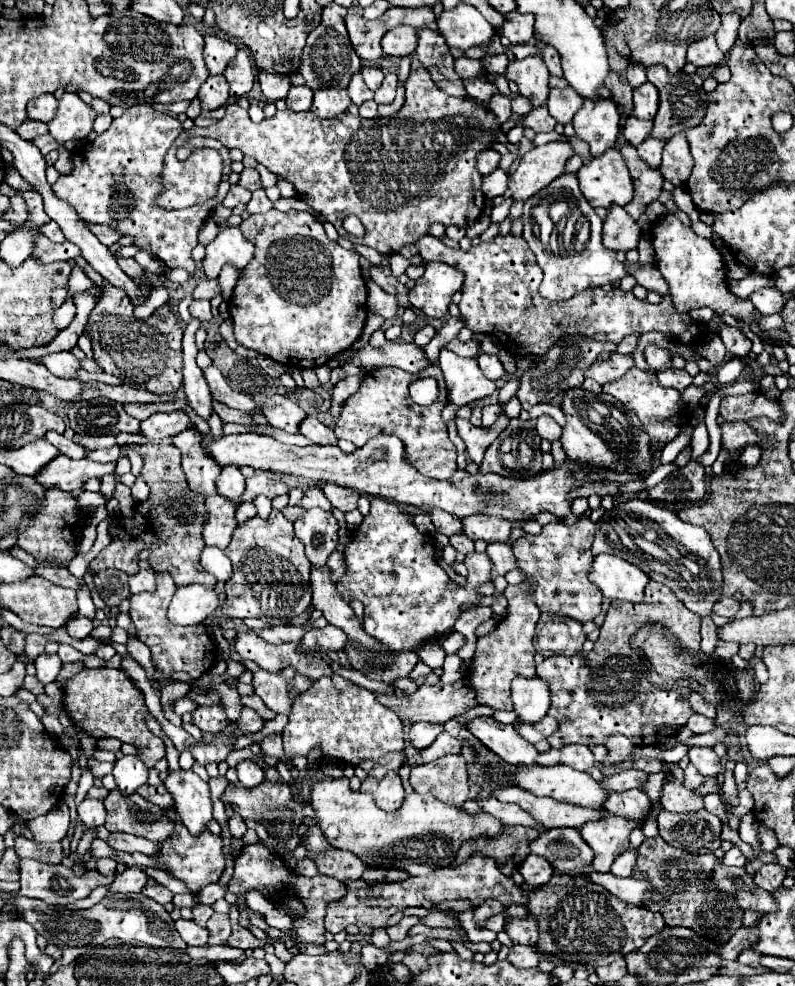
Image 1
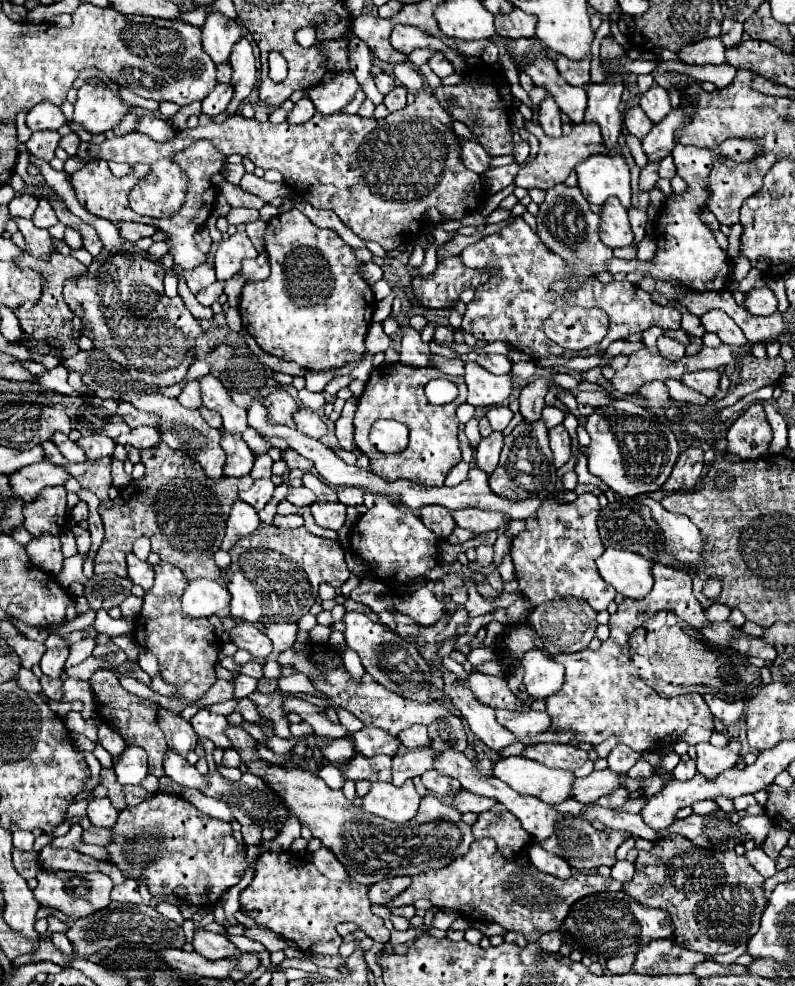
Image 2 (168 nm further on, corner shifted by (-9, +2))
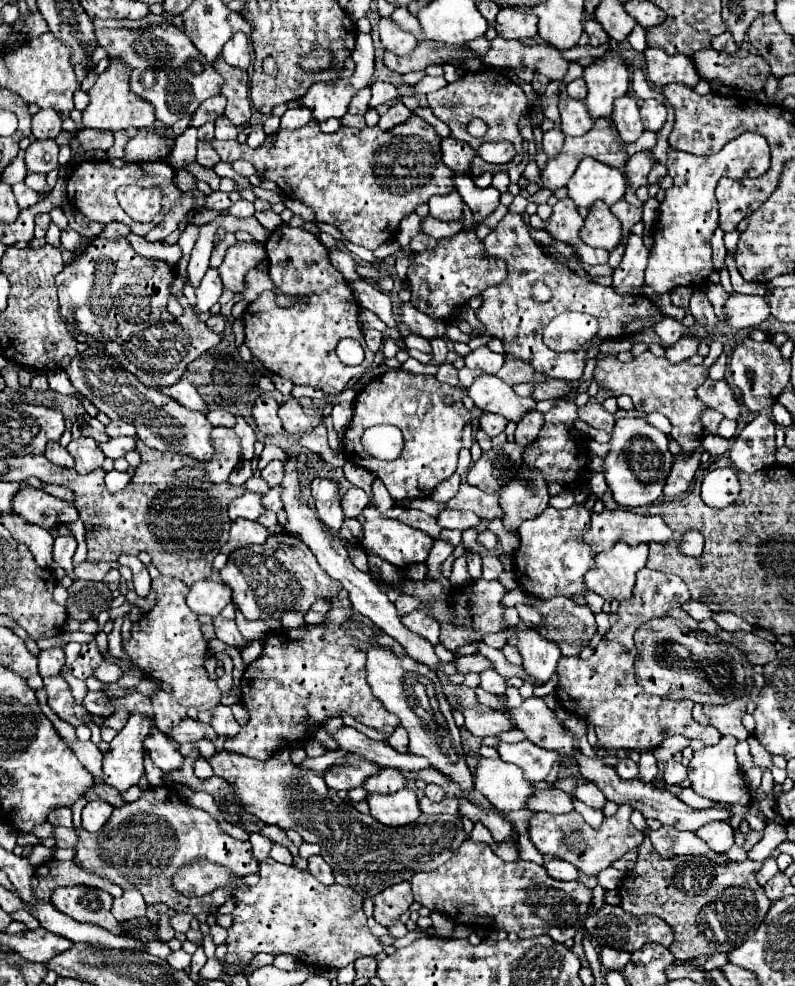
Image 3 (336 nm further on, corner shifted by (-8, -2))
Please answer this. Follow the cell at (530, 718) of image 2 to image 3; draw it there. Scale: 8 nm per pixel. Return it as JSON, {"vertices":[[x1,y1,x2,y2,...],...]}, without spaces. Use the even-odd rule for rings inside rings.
{"vertices":[[456,706,466,722,464,726,474,734,474,736,500,736,502,732,510,732,510,730,516,730,516,726,512,724,512,720,504,714,504,712,498,712,498,710,492,710,488,706,478,706,478,708,462,708,462,706]]}

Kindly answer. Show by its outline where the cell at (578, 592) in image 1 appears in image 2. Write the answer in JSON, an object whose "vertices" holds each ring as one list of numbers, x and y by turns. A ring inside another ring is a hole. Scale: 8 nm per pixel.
{"vertices":[[581,494,571,504,555,500,543,502,537,516,525,520,527,528,513,540,511,556,519,580,519,592,525,594,533,606,549,602,555,596,573,596,585,600,593,610,607,610,615,590,599,578,595,566,595,560,605,550,597,532,599,510,597,496]]}

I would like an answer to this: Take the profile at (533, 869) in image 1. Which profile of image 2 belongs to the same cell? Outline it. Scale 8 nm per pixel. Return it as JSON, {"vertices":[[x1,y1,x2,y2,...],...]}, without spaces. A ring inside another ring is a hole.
{"vertices":[[535,842,535,844,531,846,531,850,529,850,529,860,531,860,541,872,553,874,553,876,563,878,563,880,567,880,567,878,573,874,571,866,569,866,563,858,545,852,545,850,539,846,539,842]]}

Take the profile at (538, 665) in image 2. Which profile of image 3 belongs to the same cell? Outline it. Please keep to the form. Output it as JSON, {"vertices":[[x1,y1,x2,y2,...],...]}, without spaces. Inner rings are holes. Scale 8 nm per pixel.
{"vertices":[[536,628,518,636,518,652,524,658,524,670,538,684,546,684,554,676,562,656,560,648,554,642,538,636]]}

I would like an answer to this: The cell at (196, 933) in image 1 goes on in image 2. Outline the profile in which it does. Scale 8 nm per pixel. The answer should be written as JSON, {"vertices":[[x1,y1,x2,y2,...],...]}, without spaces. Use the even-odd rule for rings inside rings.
{"vertices":[[197,930,195,938,193,938,193,950,197,954,201,954,203,958,217,962,217,960,233,960,241,956,241,950,229,942,225,936,221,934,213,934,207,930]]}

